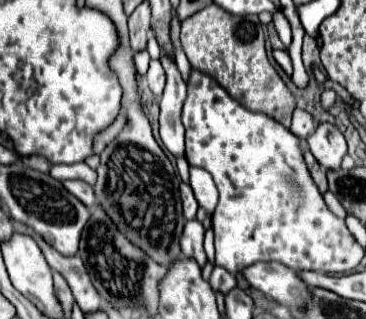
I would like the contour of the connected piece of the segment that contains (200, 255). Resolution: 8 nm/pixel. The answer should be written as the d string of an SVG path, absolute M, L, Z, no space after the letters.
M189 220L181 234L181 250L185 258L195 258L195 262L203 268L207 264L207 256L203 250L203 226L197 220Z

